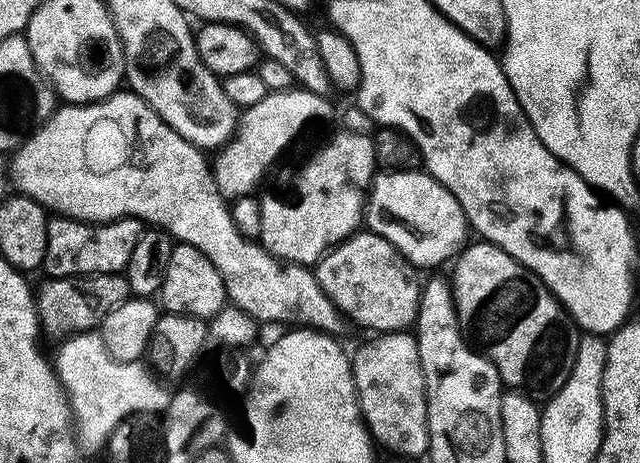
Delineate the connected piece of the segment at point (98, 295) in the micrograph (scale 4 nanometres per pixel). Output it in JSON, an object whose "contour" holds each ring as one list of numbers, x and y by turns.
{"contour":[[101,274,100,276,77,276,70,280,46,281,48,284,37,292,39,323,42,331,58,338,70,338,80,332,93,332,102,329,105,318,117,306,132,299,131,287,126,275]]}

